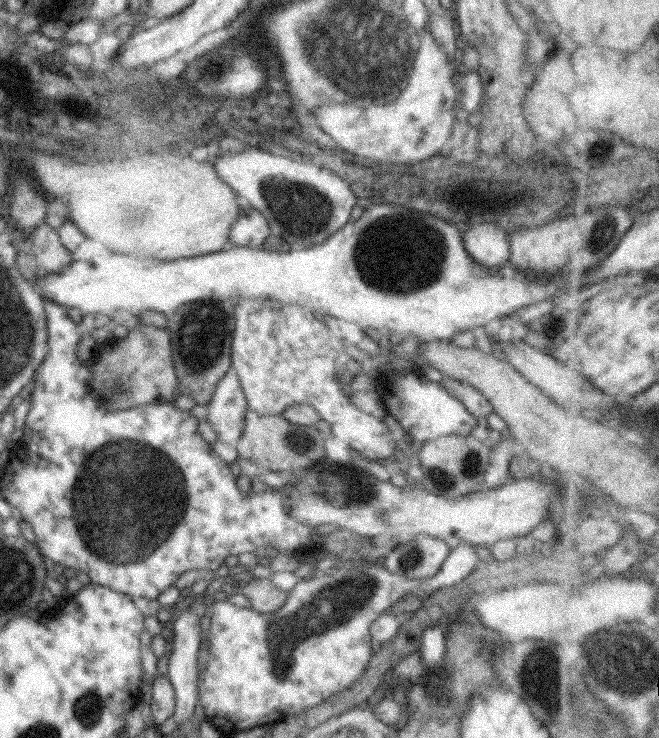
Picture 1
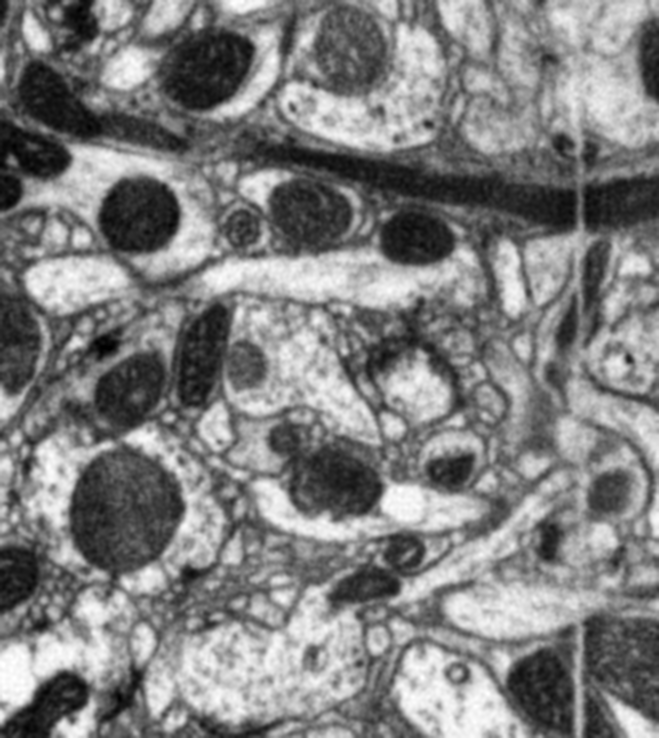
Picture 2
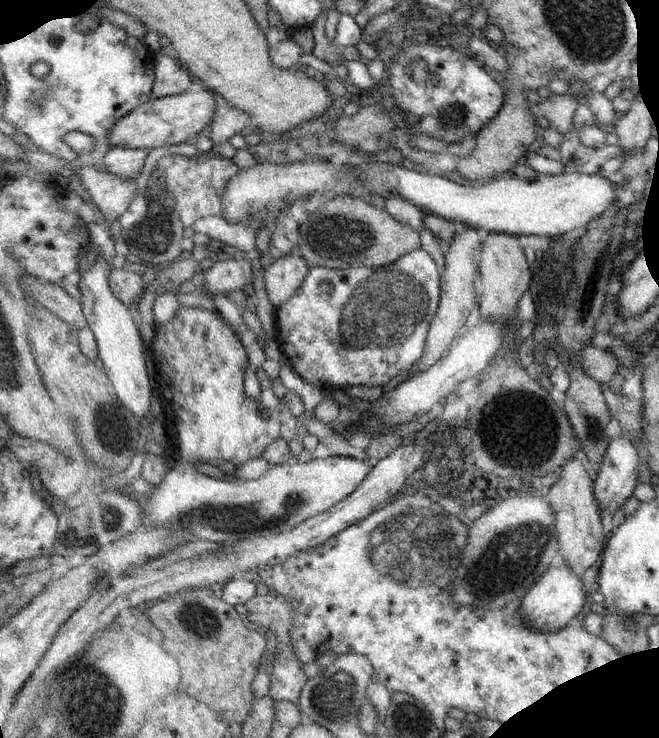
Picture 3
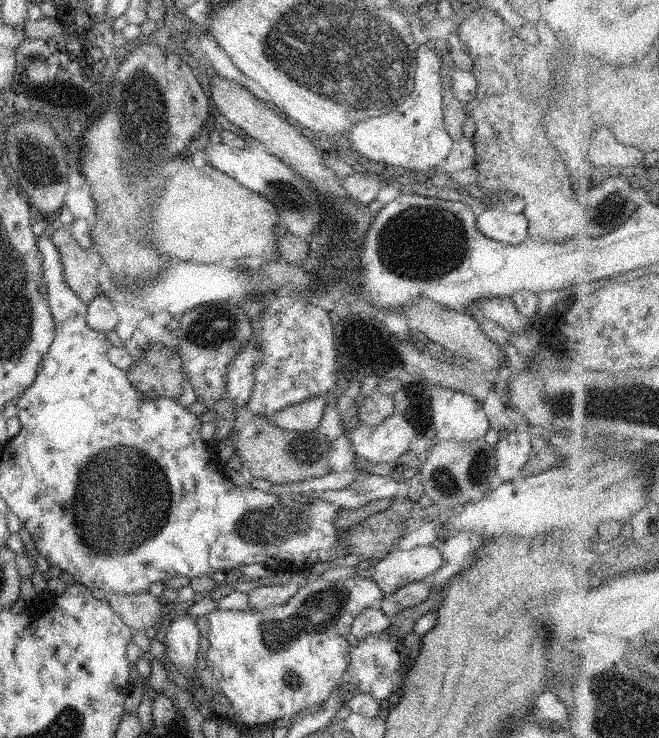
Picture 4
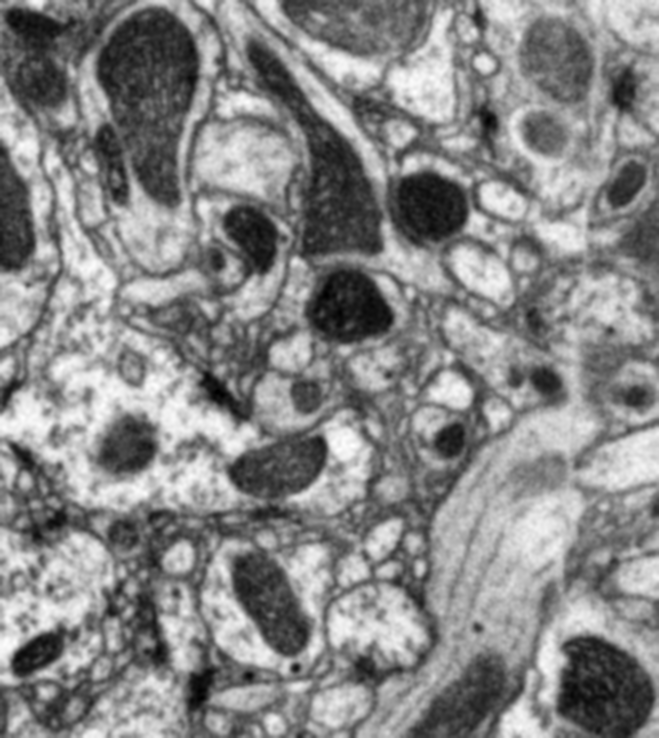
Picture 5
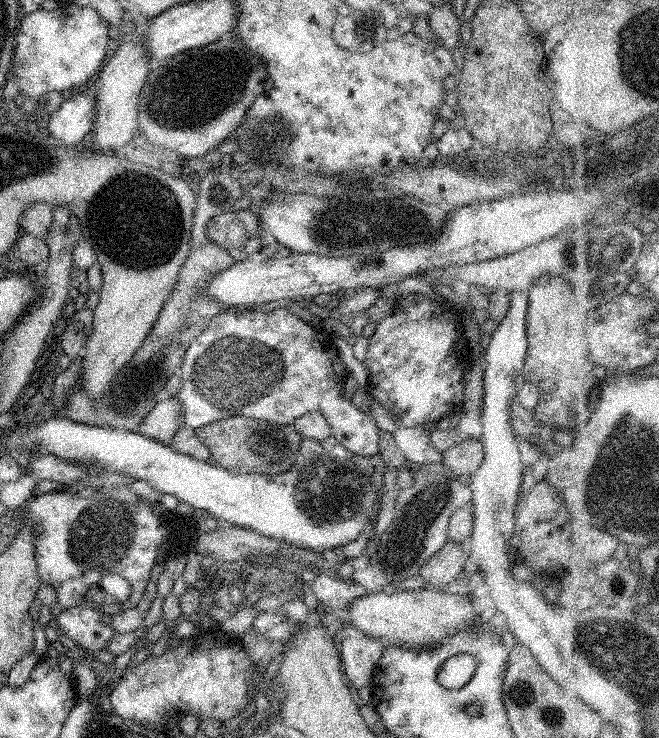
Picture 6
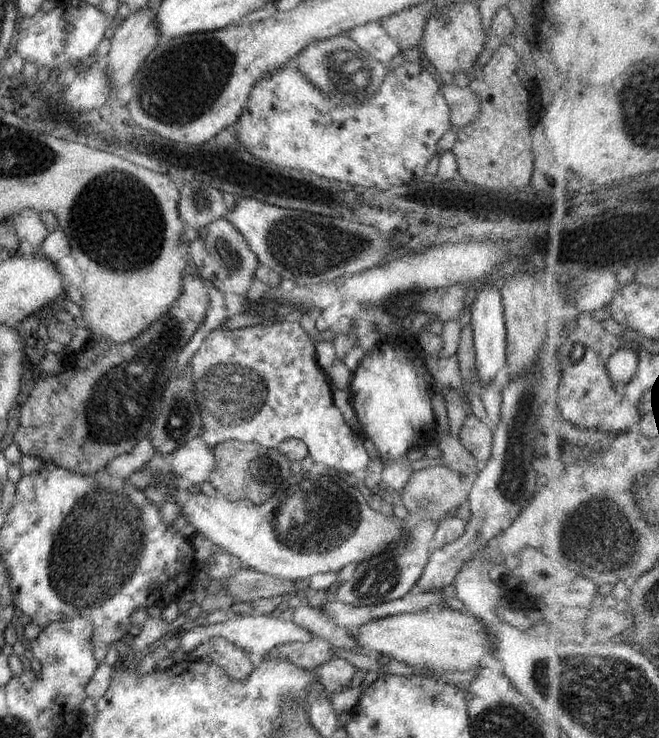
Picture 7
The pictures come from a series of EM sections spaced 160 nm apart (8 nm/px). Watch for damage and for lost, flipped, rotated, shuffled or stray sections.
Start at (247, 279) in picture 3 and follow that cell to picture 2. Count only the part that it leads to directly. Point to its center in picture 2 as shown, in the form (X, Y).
(277, 356)

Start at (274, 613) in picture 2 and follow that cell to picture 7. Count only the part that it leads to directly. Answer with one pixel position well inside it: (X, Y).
(236, 664)

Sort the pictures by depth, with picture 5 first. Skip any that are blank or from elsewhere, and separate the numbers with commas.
5, 4, 1, 2, 7, 6, 3

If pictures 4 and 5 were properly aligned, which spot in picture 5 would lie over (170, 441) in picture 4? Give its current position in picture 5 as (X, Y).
(178, 390)

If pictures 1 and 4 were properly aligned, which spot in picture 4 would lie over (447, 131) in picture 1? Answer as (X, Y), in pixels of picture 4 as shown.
(448, 135)

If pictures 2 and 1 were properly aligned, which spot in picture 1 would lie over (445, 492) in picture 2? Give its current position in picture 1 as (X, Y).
(450, 497)

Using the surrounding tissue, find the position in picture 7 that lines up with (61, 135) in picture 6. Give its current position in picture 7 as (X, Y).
(49, 131)

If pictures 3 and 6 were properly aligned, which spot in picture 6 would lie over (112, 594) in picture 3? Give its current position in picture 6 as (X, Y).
(586, 169)

